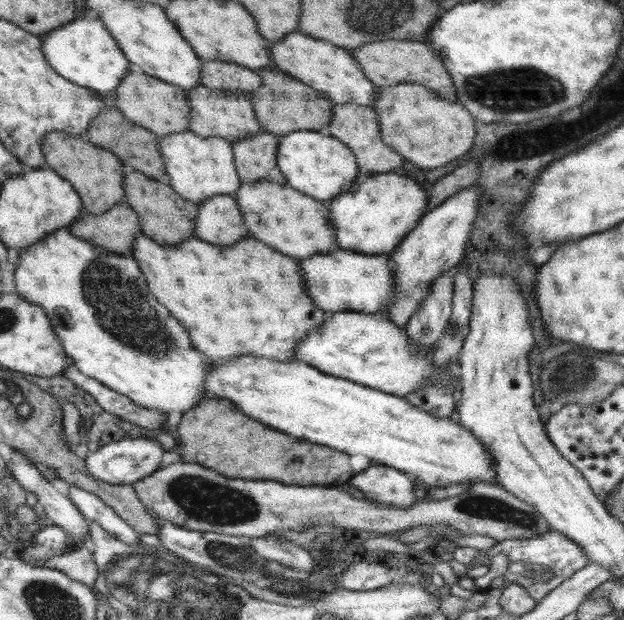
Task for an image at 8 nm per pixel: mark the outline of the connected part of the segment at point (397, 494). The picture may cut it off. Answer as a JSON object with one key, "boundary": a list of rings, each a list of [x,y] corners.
{"boundary":[[[383,464],[343,480],[349,482],[353,490],[364,493],[367,500],[387,506],[398,505],[407,509],[420,501],[416,498],[420,495],[420,487],[408,474]]]}

